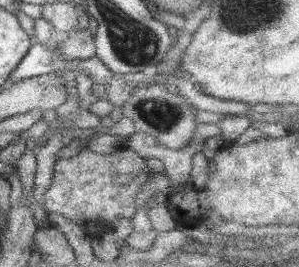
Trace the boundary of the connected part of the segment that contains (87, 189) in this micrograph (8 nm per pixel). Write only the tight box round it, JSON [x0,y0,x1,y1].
[44,147,166,237]

